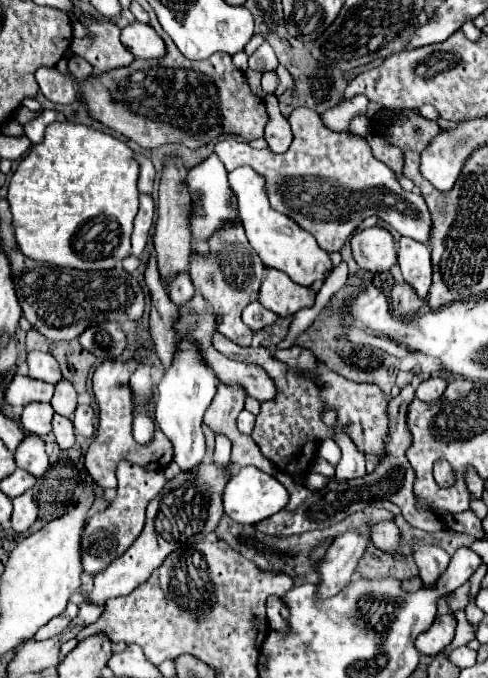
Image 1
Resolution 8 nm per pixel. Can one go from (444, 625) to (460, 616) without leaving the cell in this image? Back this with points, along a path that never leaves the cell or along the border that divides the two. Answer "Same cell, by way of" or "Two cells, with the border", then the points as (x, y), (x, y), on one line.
Two cells, with the border (442, 654), (443, 650), (445, 650), (445, 648), (447, 648), (447, 646), (451, 644), (455, 636), (456, 619), (454, 618), (453, 614)

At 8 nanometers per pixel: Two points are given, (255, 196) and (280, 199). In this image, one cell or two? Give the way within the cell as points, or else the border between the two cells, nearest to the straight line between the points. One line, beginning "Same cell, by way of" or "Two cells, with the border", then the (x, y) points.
Two cells, with the border (252, 169), (260, 177), (264, 178), (264, 189), (267, 191), (267, 198), (271, 208), (281, 214), (285, 214), (293, 222), (296, 222)

